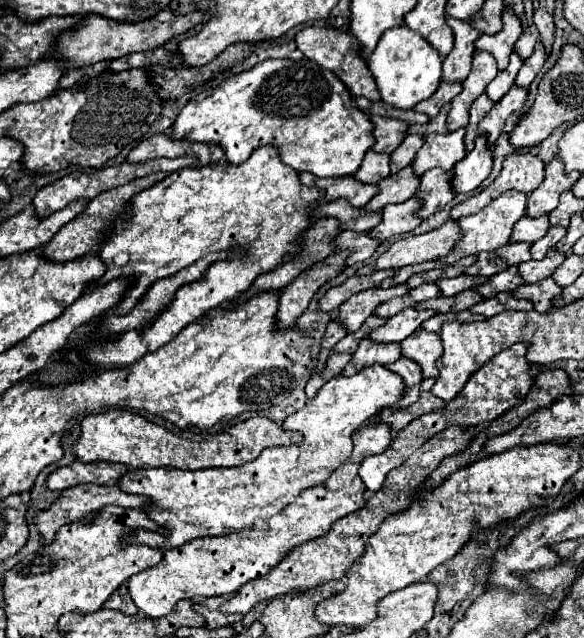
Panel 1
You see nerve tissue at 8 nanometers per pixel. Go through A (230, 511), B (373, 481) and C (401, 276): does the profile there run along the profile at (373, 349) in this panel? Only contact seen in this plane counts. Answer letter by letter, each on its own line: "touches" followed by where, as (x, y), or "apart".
A: touches (363, 368)
B: apart
C: apart

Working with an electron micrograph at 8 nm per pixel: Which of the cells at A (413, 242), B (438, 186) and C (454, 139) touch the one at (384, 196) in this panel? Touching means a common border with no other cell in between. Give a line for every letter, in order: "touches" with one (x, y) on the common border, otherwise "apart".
A: apart
B: touches (418, 186)
C: touches (413, 170)

